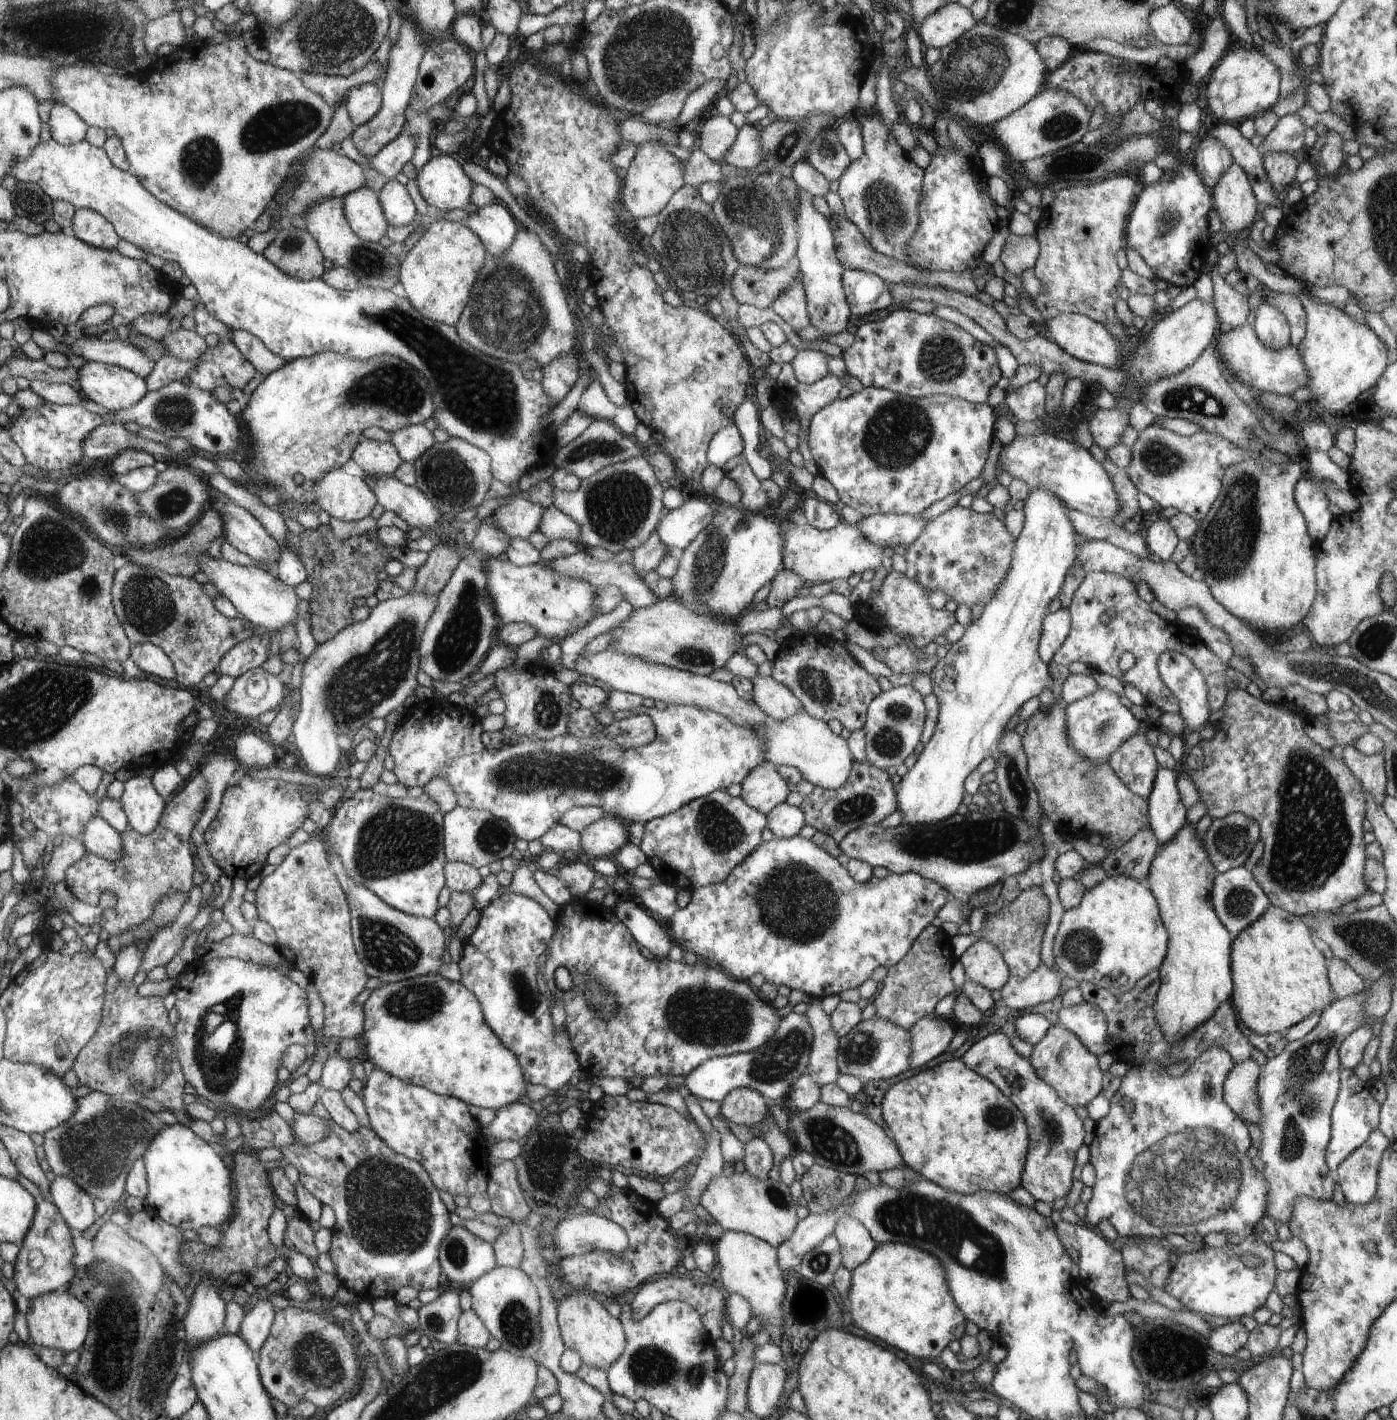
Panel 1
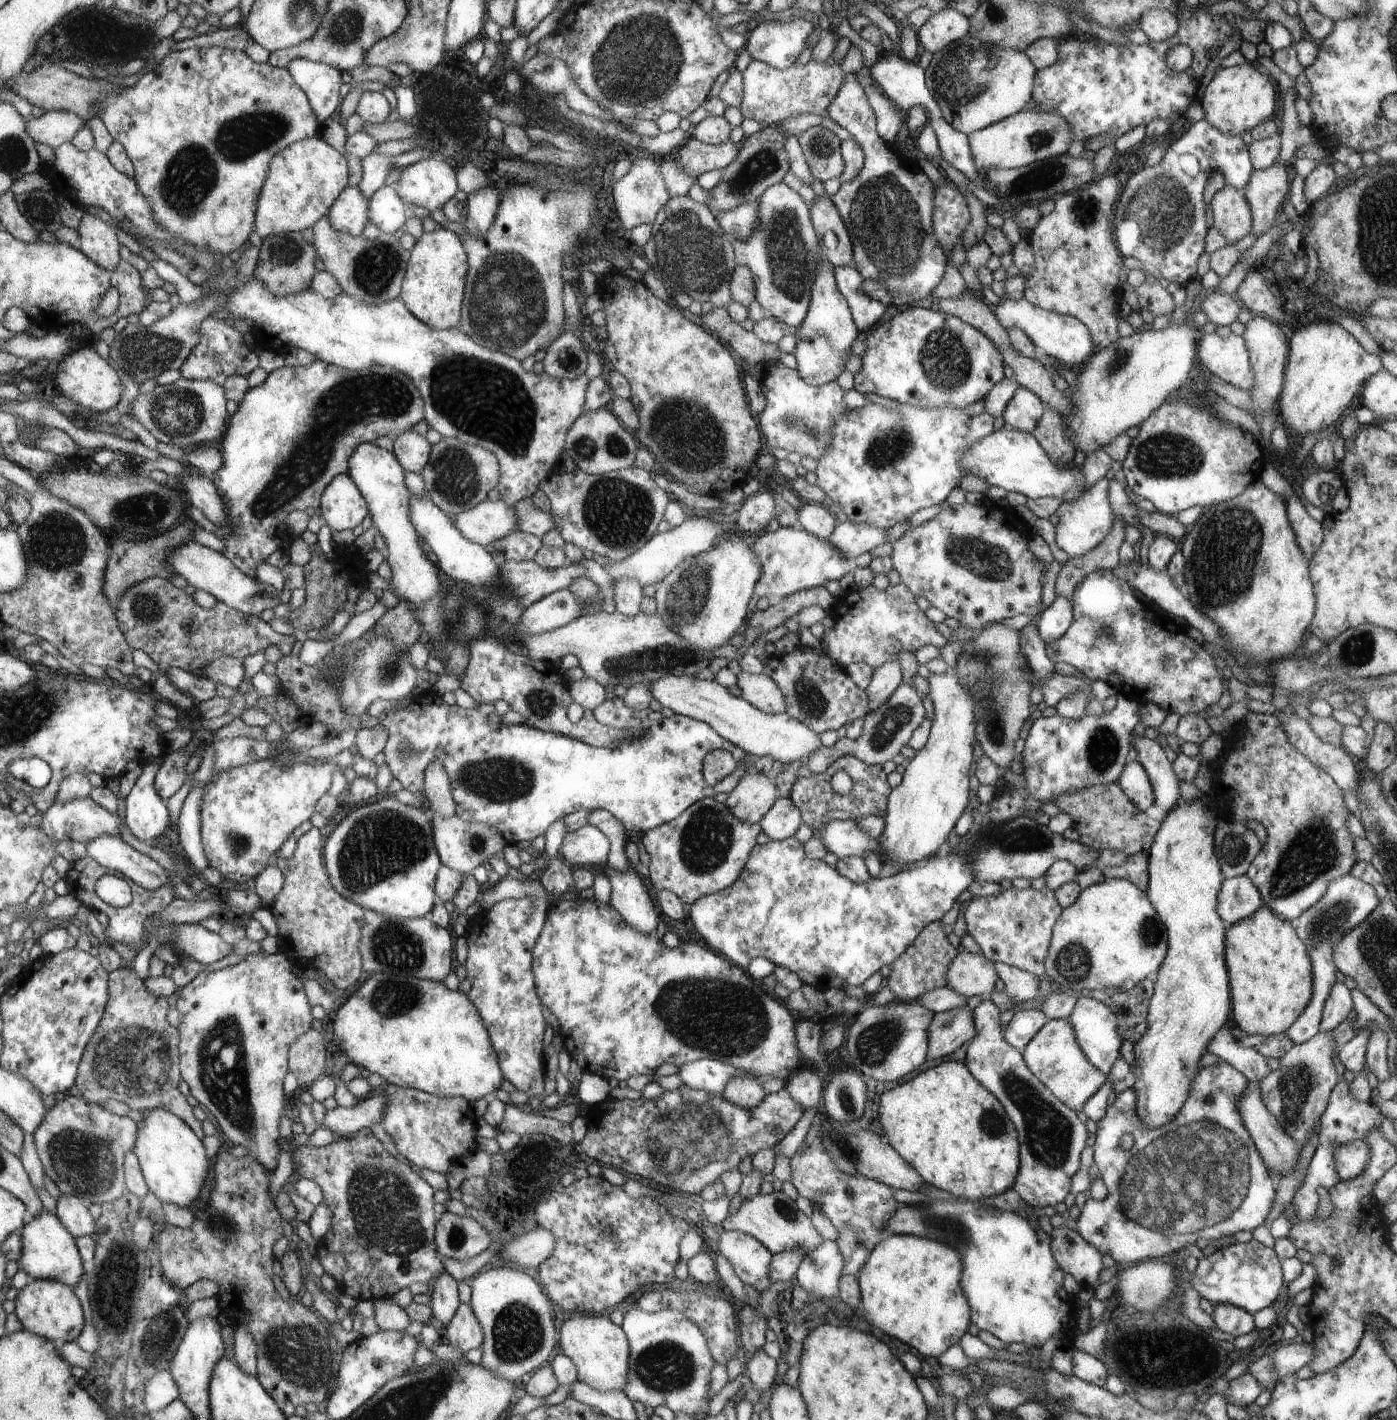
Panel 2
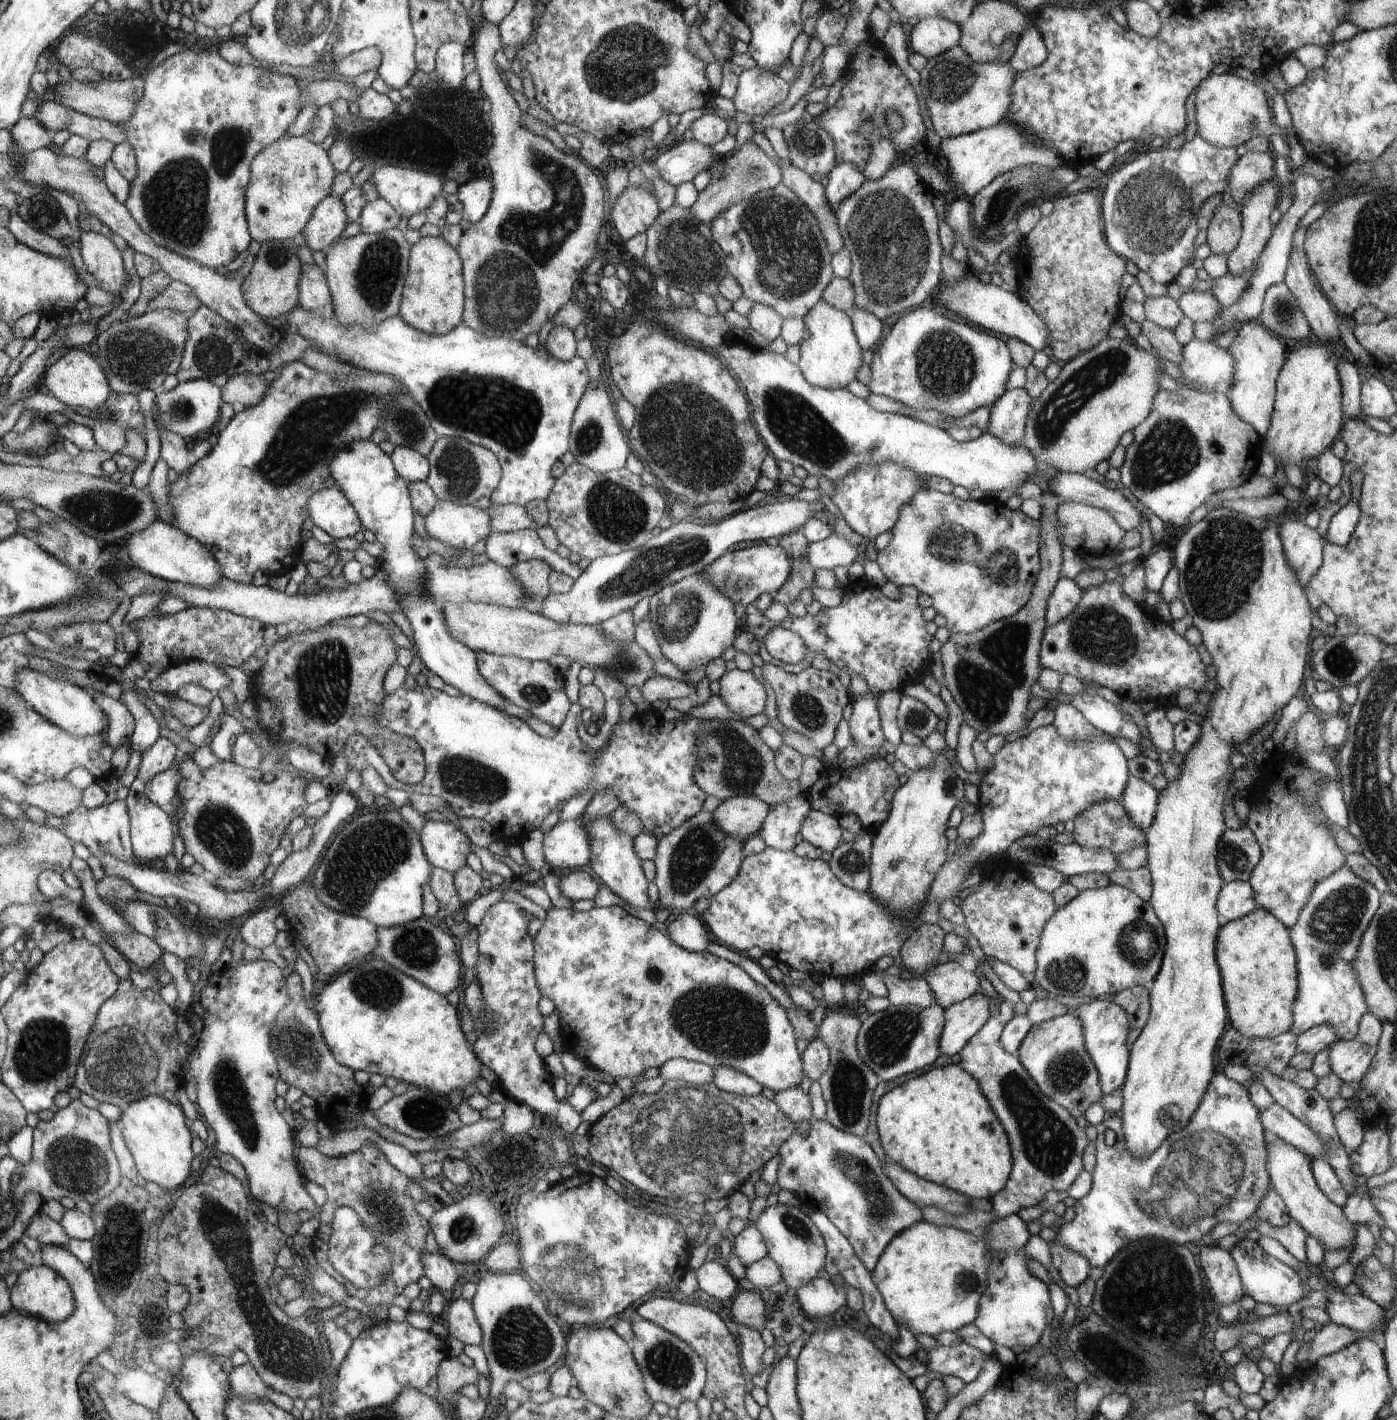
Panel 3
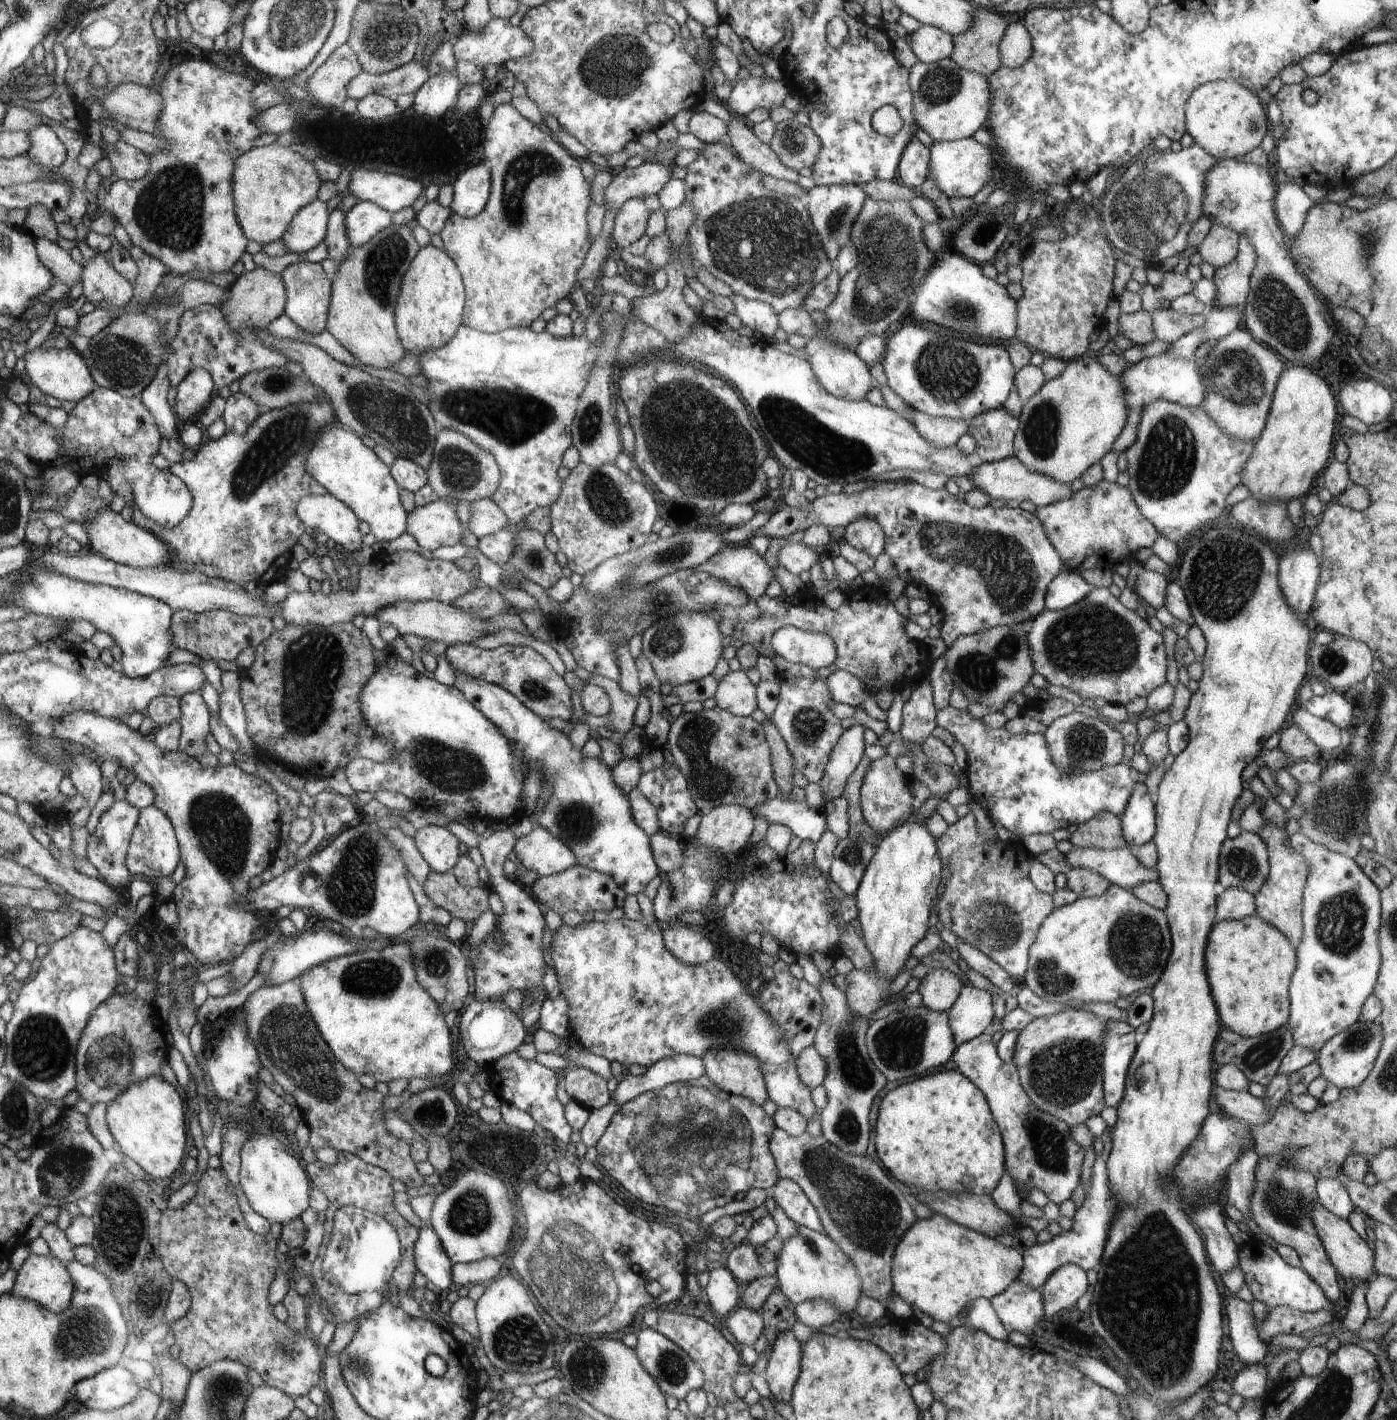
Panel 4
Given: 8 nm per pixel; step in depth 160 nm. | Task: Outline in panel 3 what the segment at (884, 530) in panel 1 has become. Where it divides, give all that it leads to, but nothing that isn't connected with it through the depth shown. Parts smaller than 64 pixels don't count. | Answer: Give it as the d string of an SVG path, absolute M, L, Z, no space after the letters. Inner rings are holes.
M834 532L828 538L808 545L806 562L815 570L833 569L838 565L848 567L858 556L856 547Z

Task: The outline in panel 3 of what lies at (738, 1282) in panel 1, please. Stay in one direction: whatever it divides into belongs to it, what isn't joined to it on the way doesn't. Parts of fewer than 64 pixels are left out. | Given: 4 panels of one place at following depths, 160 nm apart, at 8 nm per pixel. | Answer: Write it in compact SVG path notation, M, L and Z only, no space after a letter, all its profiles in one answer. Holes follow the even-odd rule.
M746 1224L742 1232L735 1236L733 1252L745 1268L749 1267L768 1256L766 1239L754 1225Z

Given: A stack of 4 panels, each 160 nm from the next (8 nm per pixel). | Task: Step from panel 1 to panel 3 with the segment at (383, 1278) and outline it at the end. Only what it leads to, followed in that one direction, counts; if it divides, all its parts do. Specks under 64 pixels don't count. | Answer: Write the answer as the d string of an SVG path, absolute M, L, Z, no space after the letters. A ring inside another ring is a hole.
M372 1138L360 1150L342 1158L328 1158L316 1148L301 1146L297 1161L303 1166L304 1176L309 1181L318 1183L327 1192L327 1201L321 1207L320 1226L311 1242L319 1266L342 1284L349 1296L354 1296L367 1305L387 1307L398 1294L403 1294L408 1284L416 1283L416 1280L425 1274L422 1258L426 1248L426 1232L432 1230L432 1226L414 1212L414 1199L406 1193L407 1186L402 1186L410 1184L411 1180L388 1162L386 1155ZM340 1207L354 1209L364 1225L369 1226L376 1238L388 1247L393 1263L389 1275L379 1286L357 1290L332 1266L327 1257L332 1232L331 1222L334 1220L335 1210Z

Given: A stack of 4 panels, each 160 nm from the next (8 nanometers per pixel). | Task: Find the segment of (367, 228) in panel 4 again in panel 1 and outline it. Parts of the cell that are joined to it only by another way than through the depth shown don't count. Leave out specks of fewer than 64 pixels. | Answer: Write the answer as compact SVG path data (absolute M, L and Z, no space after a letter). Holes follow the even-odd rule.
M396 179L386 182L378 196L391 226L404 227L416 218L418 211L406 186Z

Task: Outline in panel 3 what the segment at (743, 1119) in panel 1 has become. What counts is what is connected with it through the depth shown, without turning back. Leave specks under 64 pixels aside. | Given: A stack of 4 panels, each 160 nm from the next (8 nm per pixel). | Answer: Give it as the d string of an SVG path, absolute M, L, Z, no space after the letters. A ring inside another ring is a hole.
M720 1065L713 1067L713 1071L713 1083L720 1090L745 1097L758 1096L762 1092L763 1086L756 1079L734 1067Z

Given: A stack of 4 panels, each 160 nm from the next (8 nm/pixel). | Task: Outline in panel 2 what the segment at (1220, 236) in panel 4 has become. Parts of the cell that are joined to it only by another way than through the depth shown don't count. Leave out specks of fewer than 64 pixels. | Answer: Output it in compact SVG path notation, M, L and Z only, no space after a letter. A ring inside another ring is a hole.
M1227 184L1210 201L1213 212L1212 227L1222 234L1229 244L1240 242L1251 232L1252 213L1241 190Z

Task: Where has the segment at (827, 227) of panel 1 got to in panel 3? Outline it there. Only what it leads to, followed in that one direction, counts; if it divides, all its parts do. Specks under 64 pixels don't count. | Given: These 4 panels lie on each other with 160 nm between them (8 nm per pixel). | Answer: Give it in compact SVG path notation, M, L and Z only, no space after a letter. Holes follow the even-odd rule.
M819 301L814 309L803 318L807 336L799 343L800 360L807 381L815 387L828 389L844 389L856 379L858 368L862 364L862 350L856 342L856 334L852 332L850 313L841 311L824 301Z

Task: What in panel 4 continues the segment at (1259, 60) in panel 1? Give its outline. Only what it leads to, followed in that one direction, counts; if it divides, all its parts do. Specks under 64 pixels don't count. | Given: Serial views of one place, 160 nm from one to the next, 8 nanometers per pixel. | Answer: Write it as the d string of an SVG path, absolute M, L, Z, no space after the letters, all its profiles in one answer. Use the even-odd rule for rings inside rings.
M1235 80L1210 81L1199 86L1192 92L1185 106L1185 127L1192 136L1193 144L1203 148L1210 156L1218 161L1245 156L1256 147L1260 147L1262 138L1270 134L1270 121L1264 113L1264 106L1260 99L1248 89L1238 85Z

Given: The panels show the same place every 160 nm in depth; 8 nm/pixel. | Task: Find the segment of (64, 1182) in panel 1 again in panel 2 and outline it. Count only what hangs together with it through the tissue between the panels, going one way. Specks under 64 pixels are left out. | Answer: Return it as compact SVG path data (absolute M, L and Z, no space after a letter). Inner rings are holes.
M62 1195L57 1200L56 1216L77 1237L89 1236L97 1231L95 1220L86 1204L73 1196Z

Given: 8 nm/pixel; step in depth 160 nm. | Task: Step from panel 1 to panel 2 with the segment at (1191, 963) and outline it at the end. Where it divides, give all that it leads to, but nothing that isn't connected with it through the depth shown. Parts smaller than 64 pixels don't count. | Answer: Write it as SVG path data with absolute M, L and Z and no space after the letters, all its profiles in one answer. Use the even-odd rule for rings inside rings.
M1199 794L1194 800L1191 801L1180 801L1172 810L1167 812L1167 815L1163 818L1159 829L1154 835L1152 844L1148 850L1148 874L1149 874L1149 885L1147 888L1148 900L1152 903L1156 914L1159 919L1162 920L1162 924L1165 926L1165 933L1167 934L1167 948L1168 956L1166 960L1162 962L1162 966L1157 970L1157 979L1155 980L1155 987L1152 996L1149 1000L1149 1013L1147 1016L1148 1028L1144 1033L1144 1036L1135 1042L1132 1046L1134 1052L1134 1062L1129 1065L1129 1069L1134 1074L1134 1084L1132 1084L1131 1089L1136 1093L1136 1106L1134 1108L1134 1115L1143 1125L1148 1129L1159 1129L1163 1127L1167 1122L1170 1122L1177 1114L1180 1112L1181 1106L1186 1102L1189 1097L1189 1090L1191 1082L1196 1078L1199 1073L1200 1057L1207 1052L1207 1046L1214 1035L1221 1028L1225 1027L1228 1018L1230 1018L1230 981L1227 971L1227 966L1225 963L1225 934L1227 927L1217 913L1217 896L1222 886L1224 875L1222 874L1218 858L1216 858L1216 851L1214 850L1214 835L1217 827L1217 820L1219 815L1214 814L1214 804L1210 804L1210 807L1205 803L1205 798L1210 798L1206 794Z

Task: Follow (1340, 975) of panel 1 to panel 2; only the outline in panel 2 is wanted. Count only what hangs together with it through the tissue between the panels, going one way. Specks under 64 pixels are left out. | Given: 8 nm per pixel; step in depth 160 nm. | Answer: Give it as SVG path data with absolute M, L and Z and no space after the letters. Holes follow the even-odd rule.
M1336 982L1325 1002L1319 1032L1329 1033L1342 1024L1353 1009L1350 991L1344 983Z

